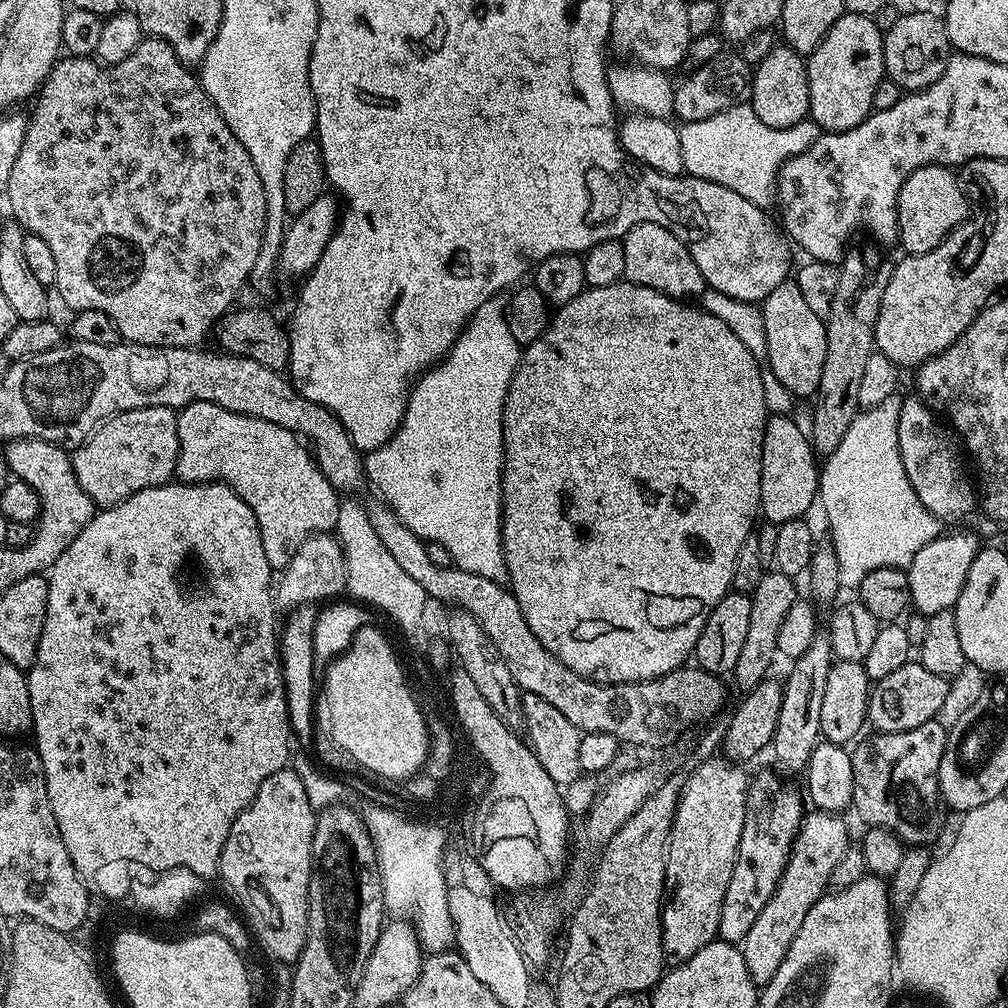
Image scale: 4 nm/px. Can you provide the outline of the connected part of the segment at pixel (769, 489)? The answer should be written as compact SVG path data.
M788 414L769 415L762 438L760 510L767 523L777 526L807 517L820 491L818 457L812 449L809 433L800 429L792 418Z

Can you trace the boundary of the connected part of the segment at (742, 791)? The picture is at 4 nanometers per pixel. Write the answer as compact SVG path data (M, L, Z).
M724 760L706 761L685 782L669 831L668 852L664 855L667 892L660 926L664 955L671 959L673 956L676 962L689 960L699 948L717 939L726 886L730 874L734 874L738 842L748 820L748 776L739 763Z

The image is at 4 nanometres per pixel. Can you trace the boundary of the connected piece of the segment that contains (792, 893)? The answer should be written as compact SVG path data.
M812 810L800 823L782 878L770 902L766 902L762 914L754 918L754 926L750 926L742 941L746 970L757 986L768 984L770 978L778 974L778 966L782 966L782 958L786 958L786 950L790 950L790 942L794 942L798 926L802 926L806 914L810 914L810 906L814 906L814 902L818 902L829 887L828 879L834 866L838 866L842 854L850 846L848 824L844 818L835 812Z

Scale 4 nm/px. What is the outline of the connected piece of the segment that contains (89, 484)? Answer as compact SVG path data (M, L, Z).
M167 406L120 412L104 421L92 437L71 453L78 486L90 494L101 509L113 508L135 492L169 483L176 470L178 446L177 413Z

